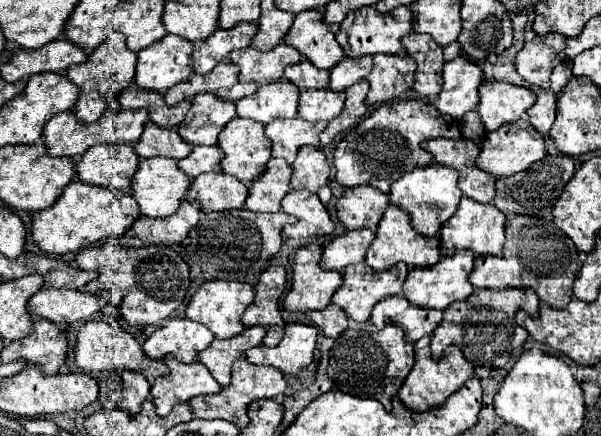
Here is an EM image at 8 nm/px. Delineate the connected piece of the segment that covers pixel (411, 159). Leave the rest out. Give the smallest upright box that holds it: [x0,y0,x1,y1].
[335,99,459,193]

